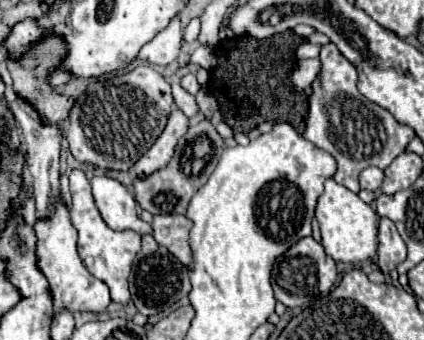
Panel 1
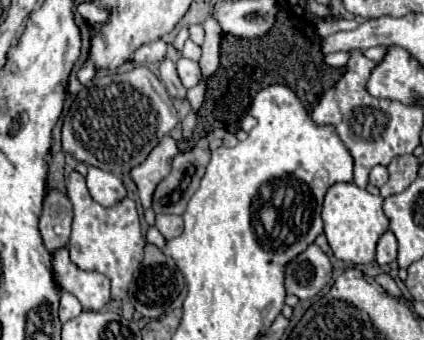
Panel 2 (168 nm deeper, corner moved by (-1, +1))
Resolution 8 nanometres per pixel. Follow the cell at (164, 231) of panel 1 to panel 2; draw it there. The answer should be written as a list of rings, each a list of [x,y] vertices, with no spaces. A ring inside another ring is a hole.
[[[159,214],[155,222],[157,230],[165,236],[165,240],[171,240],[183,232],[183,218],[181,216],[169,216],[169,214]]]

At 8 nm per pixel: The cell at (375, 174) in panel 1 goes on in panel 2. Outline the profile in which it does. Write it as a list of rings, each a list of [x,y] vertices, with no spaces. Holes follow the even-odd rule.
[[[375,166],[375,168],[371,170],[369,184],[373,184],[373,186],[381,188],[381,186],[387,182],[387,178],[389,178],[389,174],[387,174],[387,168],[385,168],[385,166]]]

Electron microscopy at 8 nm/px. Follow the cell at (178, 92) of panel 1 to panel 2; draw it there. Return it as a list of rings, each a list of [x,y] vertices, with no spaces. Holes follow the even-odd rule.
[[[165,58],[163,62],[161,62],[161,66],[159,66],[159,78],[161,78],[161,82],[165,84],[165,88],[167,88],[167,92],[171,94],[171,96],[175,96],[175,98],[185,98],[185,88],[183,88],[183,84],[181,84],[181,80],[179,80],[179,76],[177,76],[177,70],[175,70],[175,62],[173,60],[169,60],[169,58]]]

